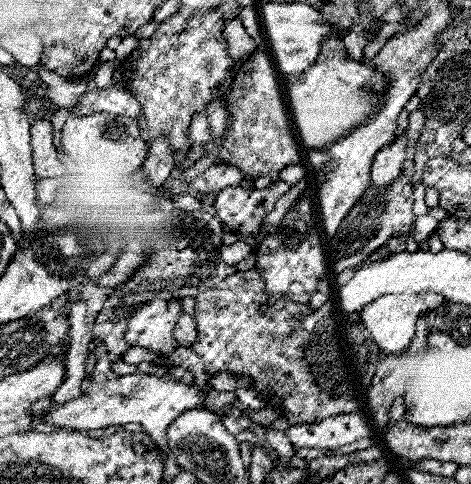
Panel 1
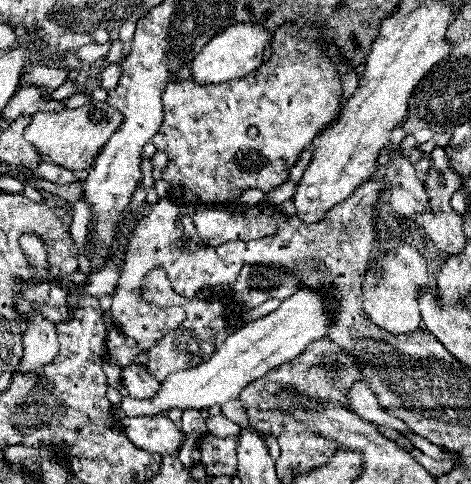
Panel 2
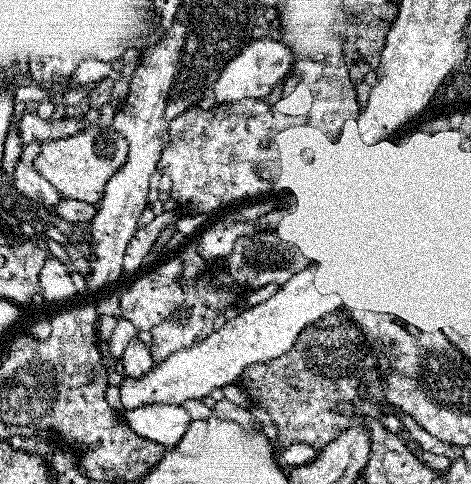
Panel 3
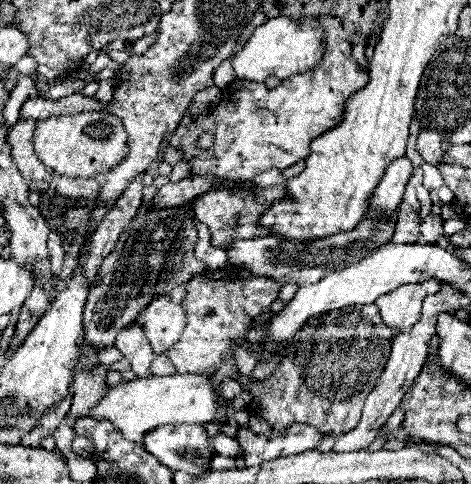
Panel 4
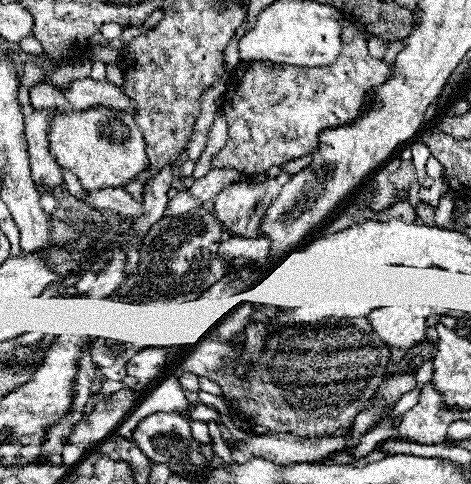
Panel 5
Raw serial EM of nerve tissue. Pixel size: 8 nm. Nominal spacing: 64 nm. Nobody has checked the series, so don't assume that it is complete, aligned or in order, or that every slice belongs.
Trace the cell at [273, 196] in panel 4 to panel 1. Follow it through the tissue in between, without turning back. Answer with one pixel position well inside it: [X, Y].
[240, 210]

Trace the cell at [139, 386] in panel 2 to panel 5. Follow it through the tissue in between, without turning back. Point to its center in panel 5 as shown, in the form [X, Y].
[147, 365]

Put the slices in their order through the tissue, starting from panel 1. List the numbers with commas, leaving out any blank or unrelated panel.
1, 5, 4, 3, 2

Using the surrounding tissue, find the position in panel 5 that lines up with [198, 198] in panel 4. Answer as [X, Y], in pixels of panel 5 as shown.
[217, 198]

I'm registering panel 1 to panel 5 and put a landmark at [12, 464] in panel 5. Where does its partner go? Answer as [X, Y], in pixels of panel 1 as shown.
[9, 437]

